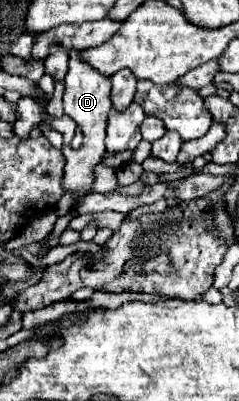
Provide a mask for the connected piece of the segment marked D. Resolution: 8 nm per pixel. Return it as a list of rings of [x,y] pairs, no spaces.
[[[80,53],[70,55],[70,69],[66,75],[66,91],[64,91],[64,113],[76,121],[80,131],[84,133],[84,141],[78,149],[72,149],[70,145],[62,145],[62,155],[66,157],[66,167],[62,175],[62,189],[66,193],[72,193],[72,205],[70,211],[76,213],[76,207],[80,205],[82,197],[92,193],[94,185],[94,167],[102,163],[106,147],[106,121],[110,111],[110,79],[102,79],[98,71],[92,67],[86,67],[82,59],[78,59]]]

